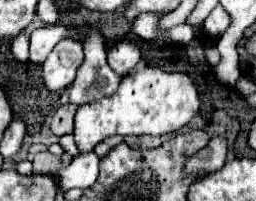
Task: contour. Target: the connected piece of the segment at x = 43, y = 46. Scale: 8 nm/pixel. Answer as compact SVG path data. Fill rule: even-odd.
M54 24L54 26L44 26L34 30L30 38L30 62L42 64L50 54L50 50L64 38L80 40L80 34L76 32L76 28L64 24Z

